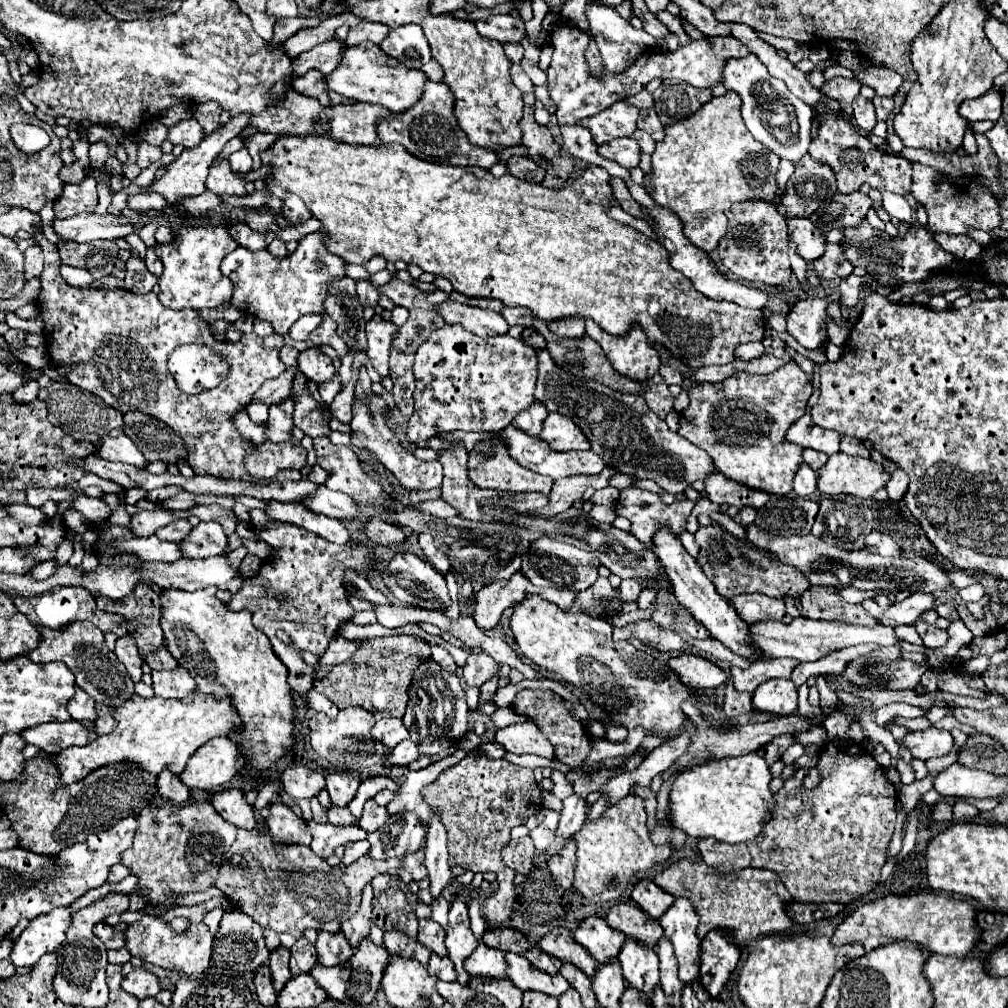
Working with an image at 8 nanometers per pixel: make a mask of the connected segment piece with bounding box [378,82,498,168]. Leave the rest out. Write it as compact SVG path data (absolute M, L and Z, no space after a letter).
M428 82L424 86L422 100L412 110L404 114L396 114L394 118L382 120L378 124L378 138L382 144L392 144L392 142L402 144L416 158L422 158L434 164L490 168L492 164L498 162L498 152L484 150L468 142L468 136L458 128L458 122L454 118L454 104L456 104L456 98L452 98L452 90L448 90L444 82Z

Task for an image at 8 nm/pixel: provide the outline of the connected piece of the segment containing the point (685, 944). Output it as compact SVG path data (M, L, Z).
M676 898L676 902L660 916L664 936L672 940L678 958L678 976L684 984L698 978L700 968L700 938L696 934L698 914L688 898Z

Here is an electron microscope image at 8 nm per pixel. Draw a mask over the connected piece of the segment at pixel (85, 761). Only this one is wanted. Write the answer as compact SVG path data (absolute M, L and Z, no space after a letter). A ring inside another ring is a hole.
M194 690L184 698L184 702L176 700L164 700L164 698L142 698L134 694L128 702L124 702L116 716L118 726L106 734L100 736L96 742L86 744L84 748L72 746L68 750L62 750L56 758L58 768L62 772L62 782L72 784L76 780L82 780L92 770L100 766L108 766L114 762L134 762L146 772L162 772L164 766L168 766L174 774L180 774L186 768L186 762L192 758L192 754L208 740L216 736L228 736L234 732L240 732L240 716L236 714L236 708L232 706L232 698L224 696L216 700L214 694L200 694Z

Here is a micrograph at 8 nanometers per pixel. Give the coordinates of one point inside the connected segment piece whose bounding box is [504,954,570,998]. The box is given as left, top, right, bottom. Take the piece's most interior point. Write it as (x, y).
(525, 976)

